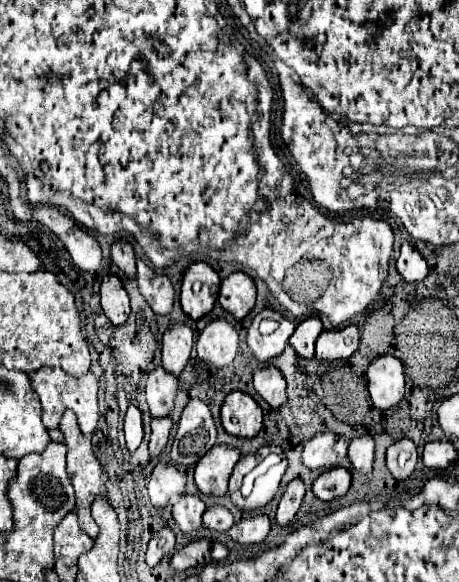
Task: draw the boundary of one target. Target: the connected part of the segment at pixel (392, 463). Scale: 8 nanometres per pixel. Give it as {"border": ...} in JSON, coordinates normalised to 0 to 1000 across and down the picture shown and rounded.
{"border":[[[874,753],[843,770],[843,804],[861,825],[882,825],[908,797],[908,770],[891,753]]]}

